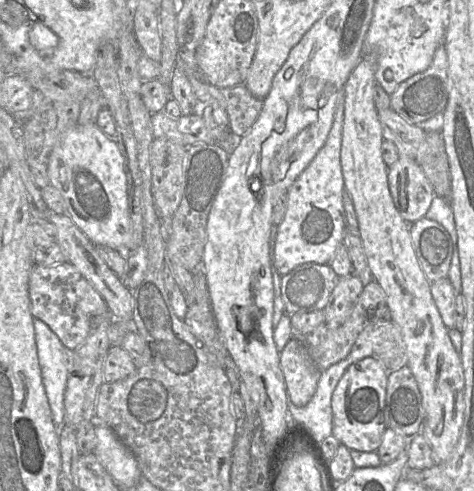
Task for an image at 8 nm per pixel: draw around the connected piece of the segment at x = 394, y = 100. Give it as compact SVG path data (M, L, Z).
M441 43L434 54L431 65L402 82L390 95L390 109L412 124L421 123L438 113L442 113L448 101L448 59Z

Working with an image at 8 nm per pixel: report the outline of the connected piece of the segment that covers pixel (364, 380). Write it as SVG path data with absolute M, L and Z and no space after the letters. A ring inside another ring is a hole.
M374 356L351 364L332 394L332 435L349 450L377 452L387 428L384 419L388 372Z

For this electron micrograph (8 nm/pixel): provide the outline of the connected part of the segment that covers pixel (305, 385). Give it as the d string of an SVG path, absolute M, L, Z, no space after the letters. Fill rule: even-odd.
M291 337L280 352L287 396L297 407L306 406L316 392L320 371L314 365L306 346Z

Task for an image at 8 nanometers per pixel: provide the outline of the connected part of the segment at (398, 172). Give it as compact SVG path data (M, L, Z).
M399 156L398 160L388 167L387 181L394 206L403 220L414 223L425 216L435 193L415 158Z

